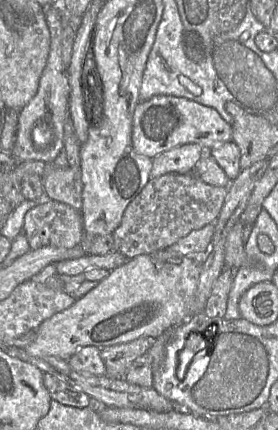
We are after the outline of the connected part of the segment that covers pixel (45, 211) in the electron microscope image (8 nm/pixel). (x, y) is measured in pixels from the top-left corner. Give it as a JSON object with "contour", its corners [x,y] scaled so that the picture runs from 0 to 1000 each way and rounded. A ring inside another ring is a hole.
{"contour":[[[169,458],[126,467],[133,477],[94,493],[79,530],[112,581],[291,567],[299,514],[284,491]]]}

